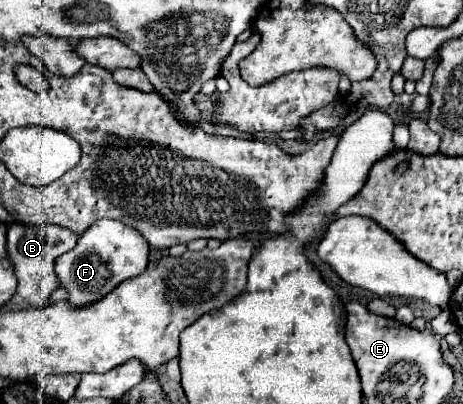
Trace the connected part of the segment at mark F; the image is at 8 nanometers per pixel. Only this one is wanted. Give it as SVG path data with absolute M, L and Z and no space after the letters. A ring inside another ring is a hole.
M100 219L78 239L72 251L56 259L56 275L60 287L68 291L66 301L78 307L86 307L104 299L124 279L136 277L146 269L148 251L150 245L138 231L124 225L122 221Z

